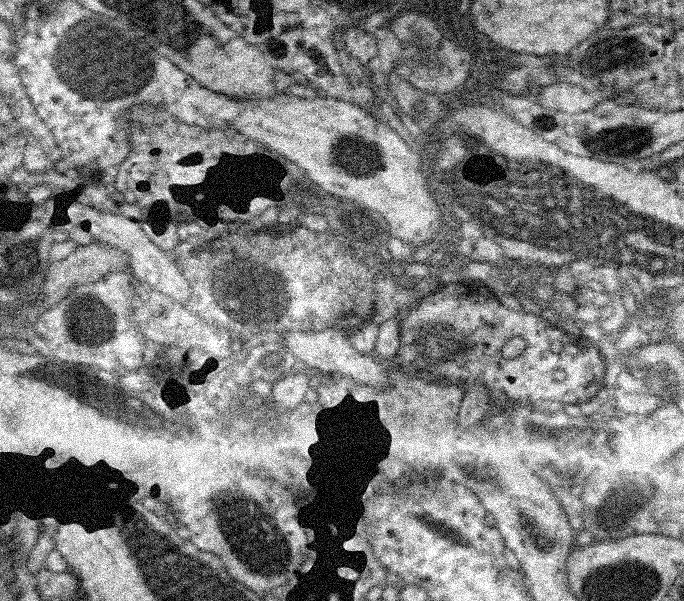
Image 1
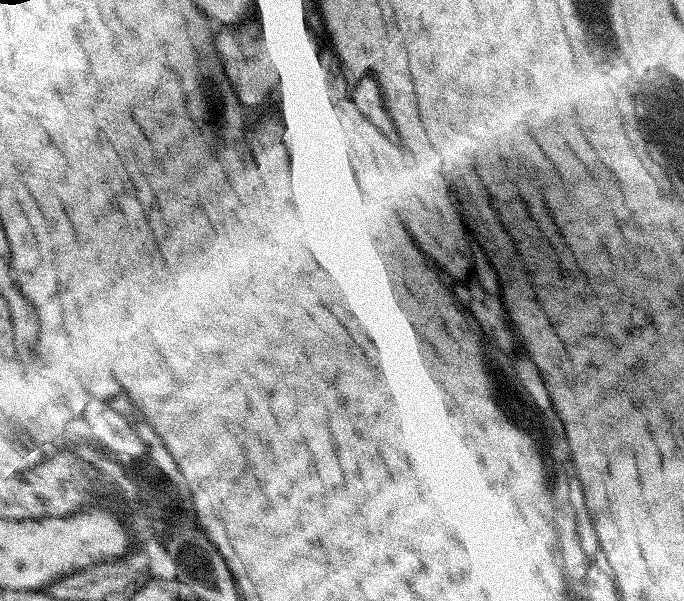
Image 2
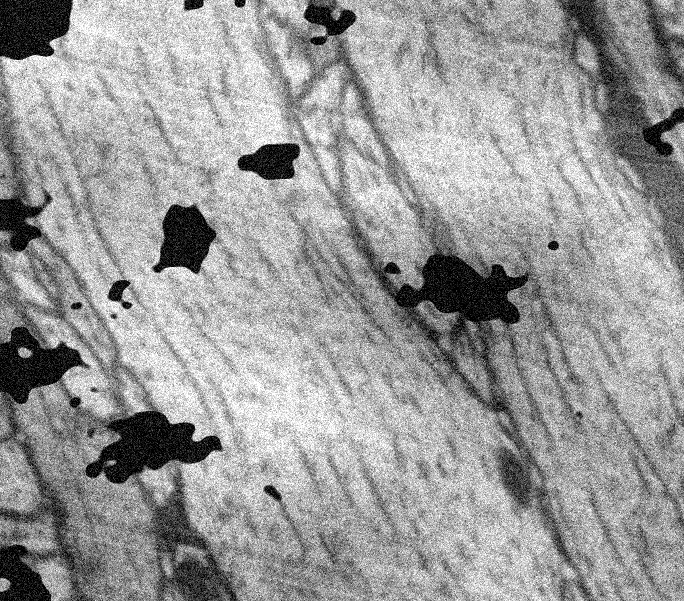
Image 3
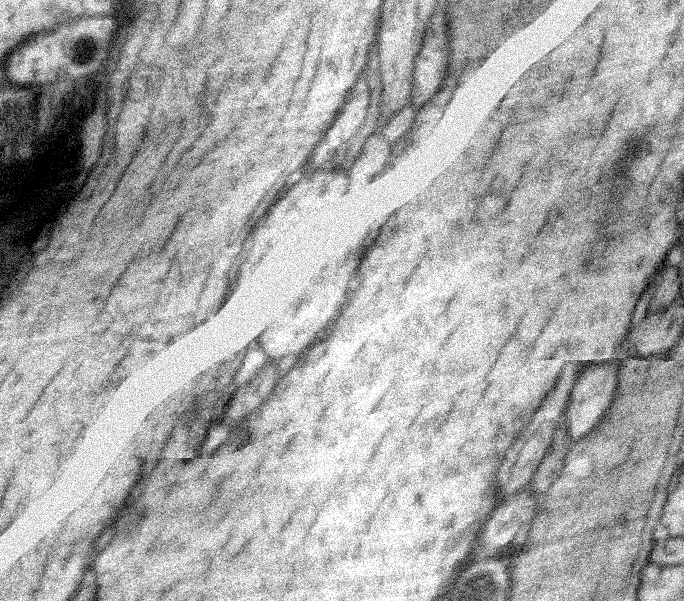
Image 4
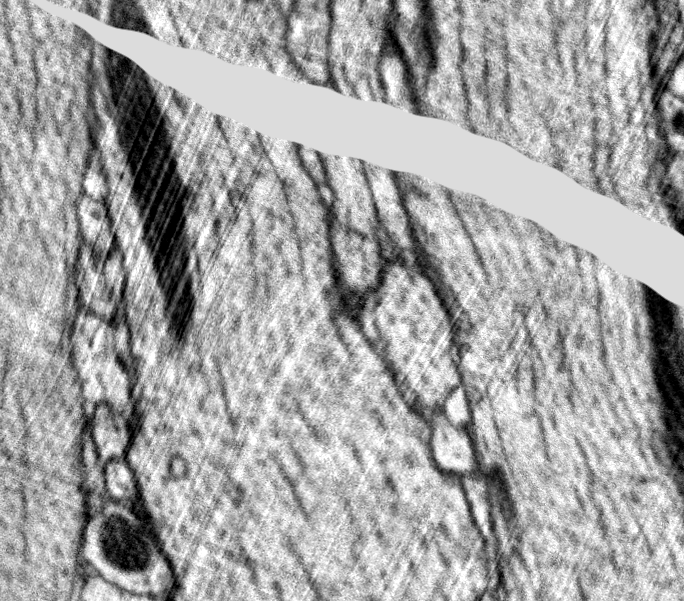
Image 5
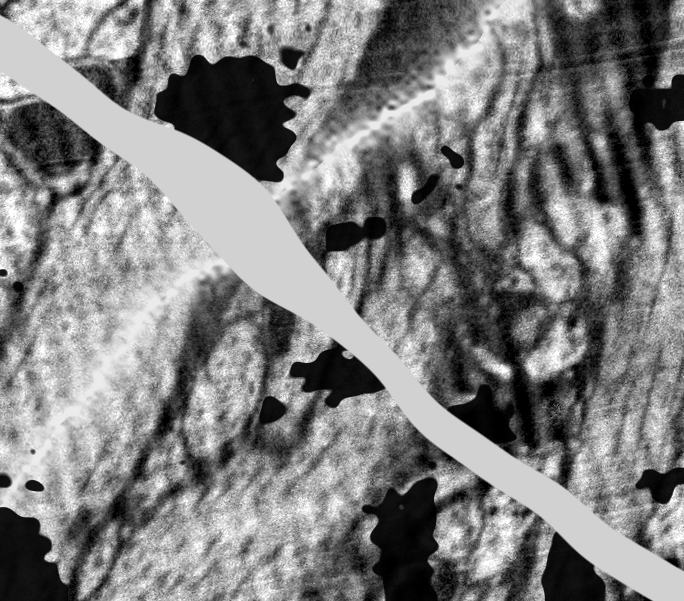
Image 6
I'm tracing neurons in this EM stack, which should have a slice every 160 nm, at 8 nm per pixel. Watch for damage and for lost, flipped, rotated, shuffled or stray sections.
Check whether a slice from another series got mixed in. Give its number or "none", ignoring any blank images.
1

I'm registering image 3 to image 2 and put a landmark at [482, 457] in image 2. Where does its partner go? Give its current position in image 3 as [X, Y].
[450, 491]

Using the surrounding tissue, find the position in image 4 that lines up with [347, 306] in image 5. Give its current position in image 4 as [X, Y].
[376, 289]

